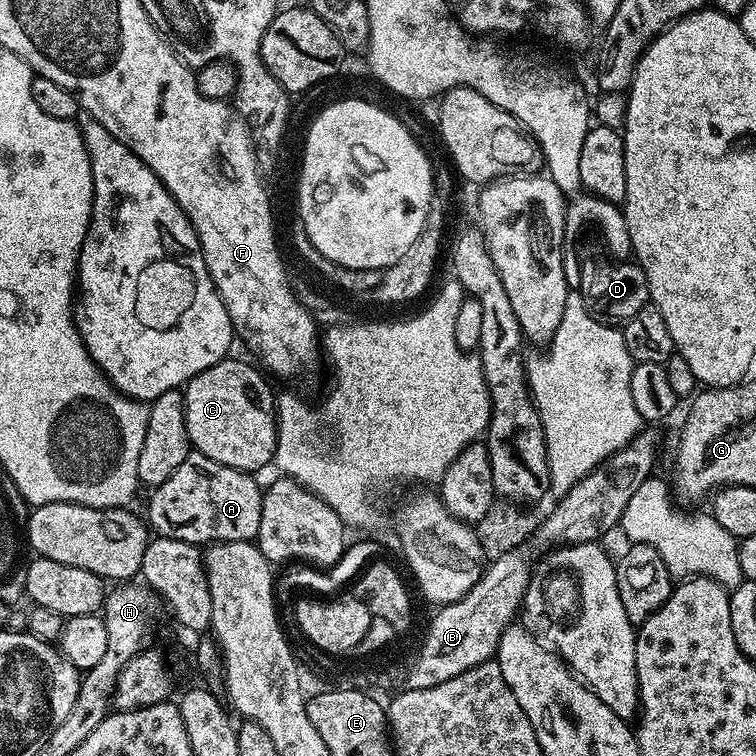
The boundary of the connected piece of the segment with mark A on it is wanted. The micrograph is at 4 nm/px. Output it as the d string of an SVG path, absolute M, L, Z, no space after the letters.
M192 450L157 488L151 489L147 523L156 536L178 538L197 546L222 541L253 541L261 525L263 489L249 472L222 465Z

